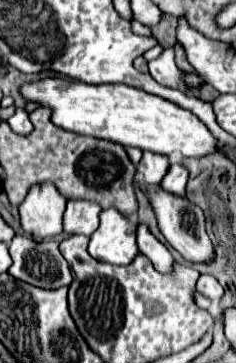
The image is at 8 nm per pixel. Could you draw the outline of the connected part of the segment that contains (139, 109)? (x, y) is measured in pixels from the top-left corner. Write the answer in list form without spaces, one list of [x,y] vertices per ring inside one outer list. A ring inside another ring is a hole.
[[[45,78],[41,82],[25,84],[21,94],[29,102],[49,106],[53,110],[53,124],[77,134],[105,138],[123,146],[135,146],[165,156],[181,154],[185,158],[201,158],[219,150],[219,140],[193,112],[127,84],[95,86],[71,82],[69,78]]]

